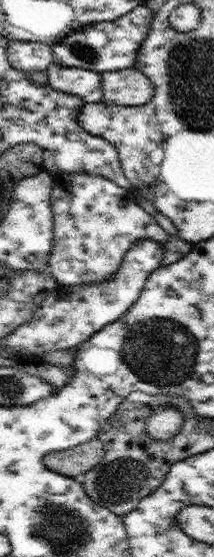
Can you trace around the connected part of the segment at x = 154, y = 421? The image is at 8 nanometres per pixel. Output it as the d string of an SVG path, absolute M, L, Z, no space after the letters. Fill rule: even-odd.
M161 405L146 422L151 440L165 440L176 435L184 423L183 413L175 405Z

